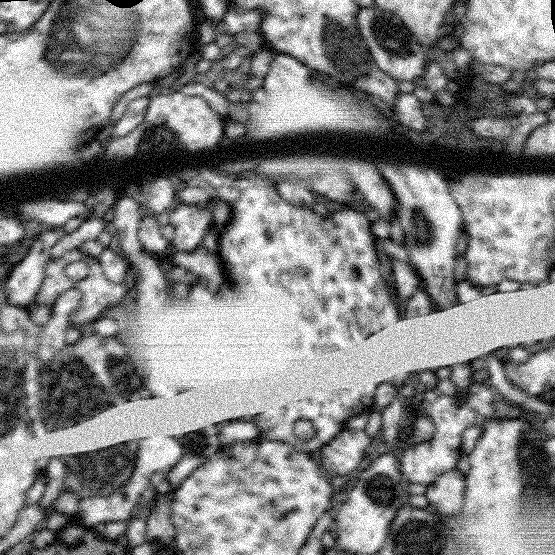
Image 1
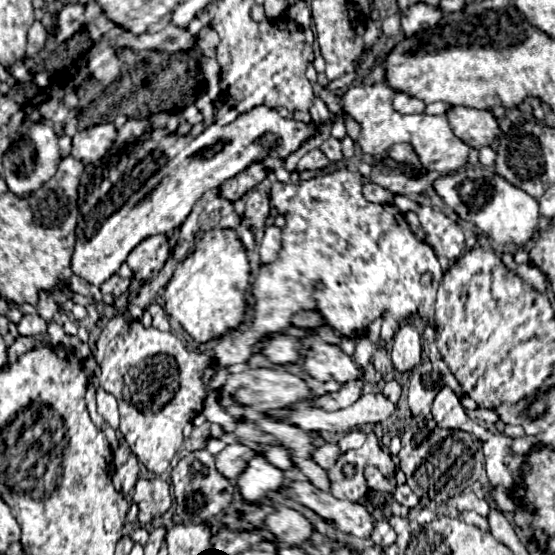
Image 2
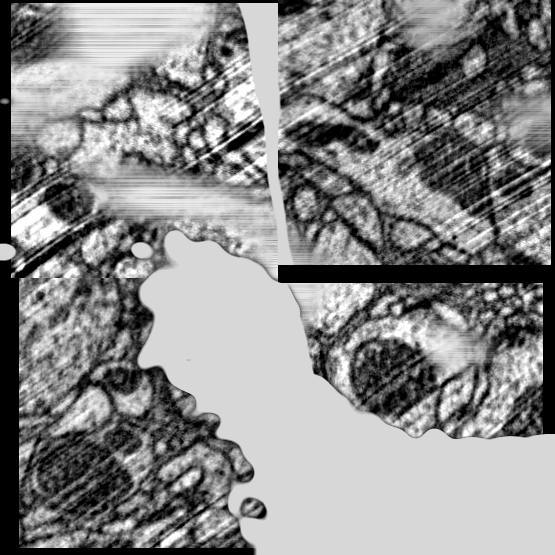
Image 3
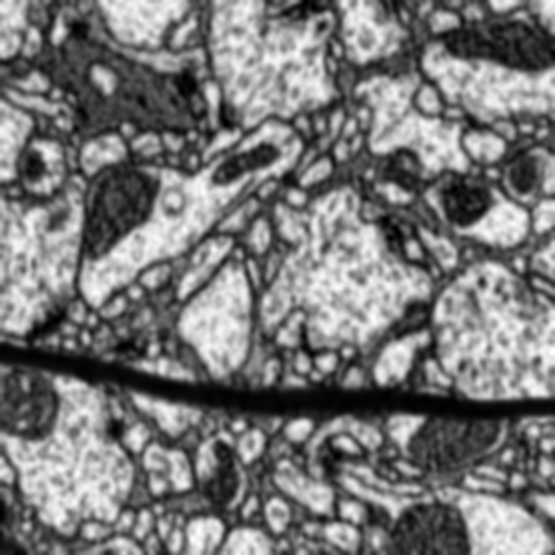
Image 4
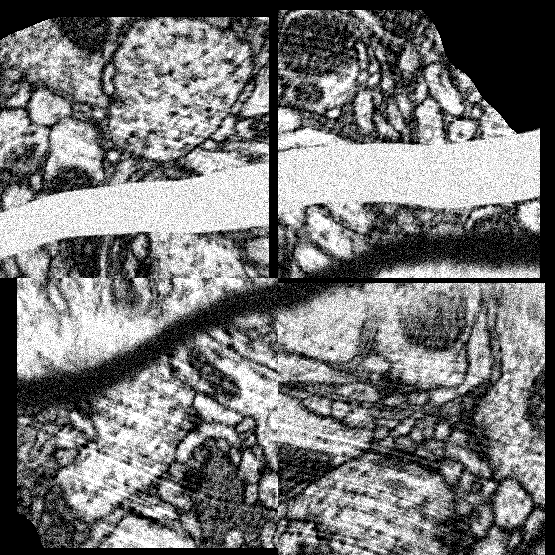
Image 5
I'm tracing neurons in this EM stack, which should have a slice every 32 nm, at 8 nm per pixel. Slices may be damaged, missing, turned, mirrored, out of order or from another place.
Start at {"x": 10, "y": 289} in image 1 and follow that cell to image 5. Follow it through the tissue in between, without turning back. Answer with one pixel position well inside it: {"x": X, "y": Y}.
{"x": 430, "y": 132}

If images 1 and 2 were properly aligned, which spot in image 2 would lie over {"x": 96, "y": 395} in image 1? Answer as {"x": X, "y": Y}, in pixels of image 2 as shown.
{"x": 431, "y": 458}

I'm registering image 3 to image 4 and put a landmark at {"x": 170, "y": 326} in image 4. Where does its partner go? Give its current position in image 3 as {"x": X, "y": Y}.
{"x": 379, "y": 291}

